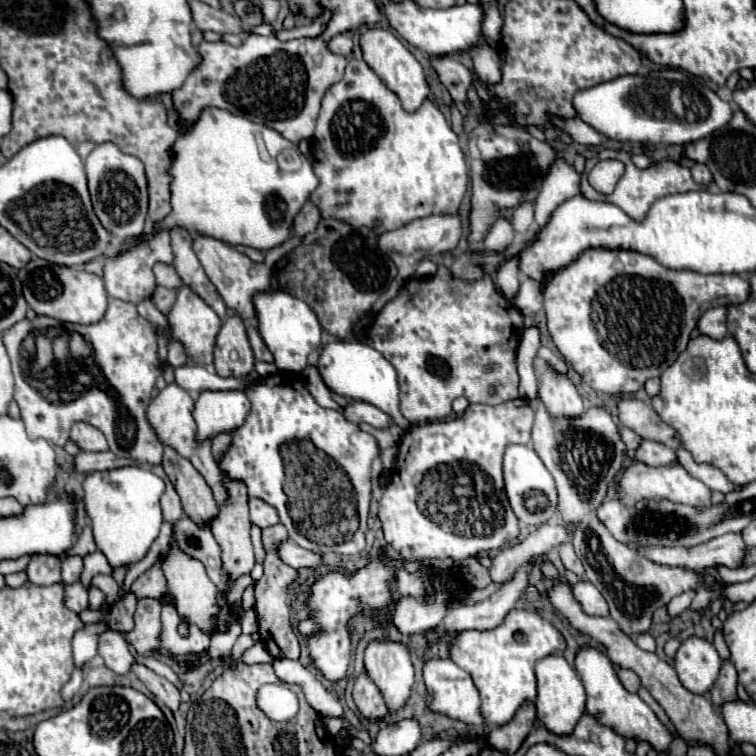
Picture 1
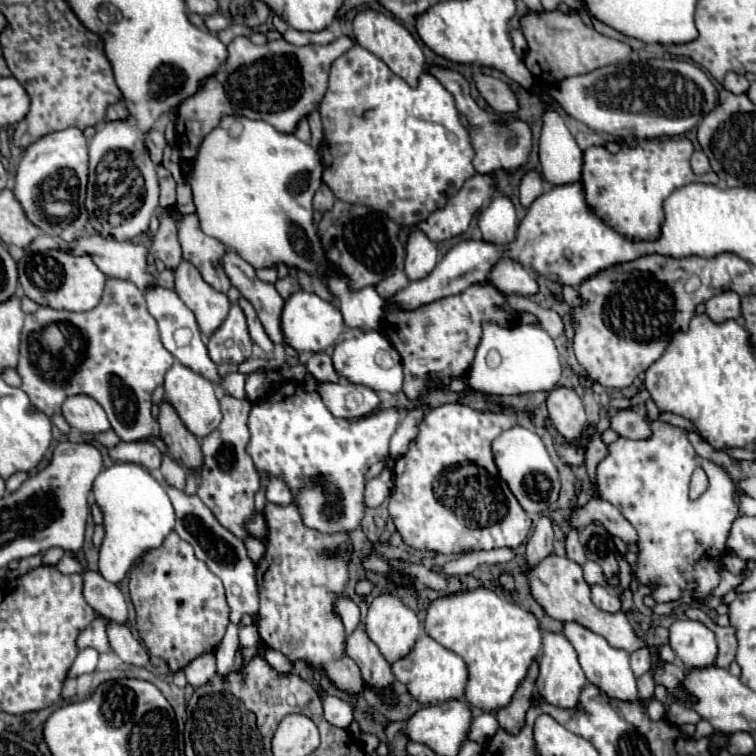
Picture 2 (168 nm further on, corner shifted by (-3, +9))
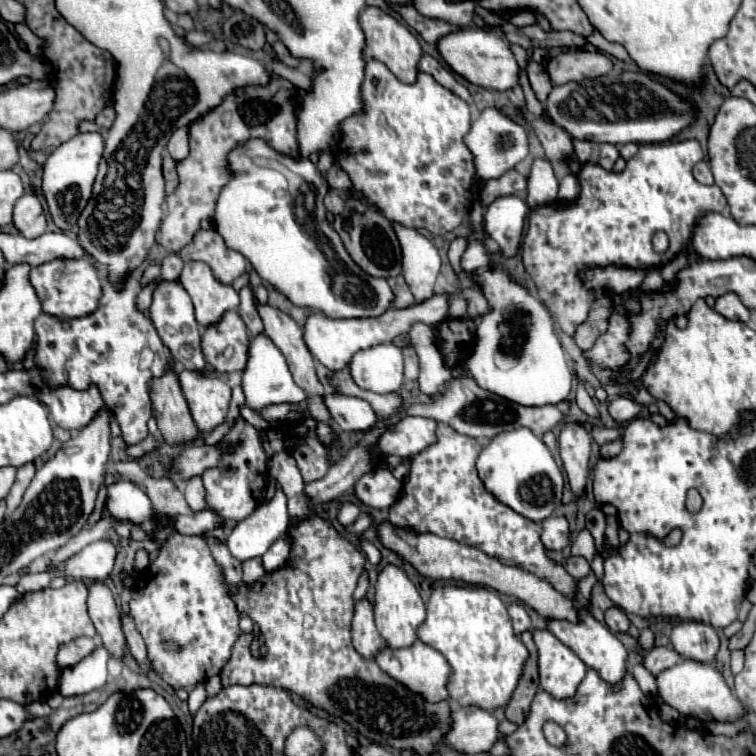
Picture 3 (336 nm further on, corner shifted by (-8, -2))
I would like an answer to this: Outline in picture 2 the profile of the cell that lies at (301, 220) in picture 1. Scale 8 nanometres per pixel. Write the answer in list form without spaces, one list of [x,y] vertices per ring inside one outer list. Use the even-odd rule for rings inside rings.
[[[323,184],[317,192],[315,192],[315,198],[313,198],[313,208],[317,210],[317,212],[327,212],[327,210],[331,210],[333,208],[333,202],[335,202],[335,196],[333,196],[333,192]]]

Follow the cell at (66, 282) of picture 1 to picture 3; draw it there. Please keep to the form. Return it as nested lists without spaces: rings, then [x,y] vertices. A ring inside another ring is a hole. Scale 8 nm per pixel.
[[[88,257],[80,259],[54,259],[50,263],[32,267],[30,281],[42,301],[42,311],[56,317],[84,317],[96,311],[102,295],[102,281],[96,267]]]

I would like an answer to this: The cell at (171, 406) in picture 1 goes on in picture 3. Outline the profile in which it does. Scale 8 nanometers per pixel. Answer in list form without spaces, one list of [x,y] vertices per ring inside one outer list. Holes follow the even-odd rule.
[[[184,369],[178,377],[198,429],[202,433],[210,433],[220,423],[224,423],[232,393],[228,381],[220,377],[214,369]]]

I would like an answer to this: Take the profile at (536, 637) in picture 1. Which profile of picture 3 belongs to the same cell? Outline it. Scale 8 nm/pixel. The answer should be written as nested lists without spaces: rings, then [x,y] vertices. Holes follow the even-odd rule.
[[[444,585],[432,591],[426,609],[426,621],[416,629],[416,635],[446,657],[452,669],[448,679],[450,697],[462,707],[476,705],[486,711],[504,707],[520,681],[528,649],[516,637],[500,595],[486,587]]]

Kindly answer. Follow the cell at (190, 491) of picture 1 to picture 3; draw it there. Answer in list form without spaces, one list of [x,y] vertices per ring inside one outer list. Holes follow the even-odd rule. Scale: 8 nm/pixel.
[[[172,363],[160,379],[152,379],[150,395],[152,417],[156,419],[166,443],[184,443],[198,437],[198,427],[190,415]]]

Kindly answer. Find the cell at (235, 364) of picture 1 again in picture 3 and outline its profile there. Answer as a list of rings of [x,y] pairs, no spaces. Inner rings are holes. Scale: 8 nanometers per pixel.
[[[226,311],[222,319],[202,333],[202,353],[206,363],[220,371],[244,371],[248,359],[248,331],[236,311]]]

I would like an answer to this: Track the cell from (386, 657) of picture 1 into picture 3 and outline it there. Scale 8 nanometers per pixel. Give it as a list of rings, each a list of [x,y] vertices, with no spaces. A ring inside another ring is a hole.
[[[386,565],[380,571],[374,589],[376,589],[376,595],[374,595],[374,619],[376,619],[378,633],[382,635],[386,645],[392,647],[392,649],[410,647],[416,641],[416,629],[426,619],[426,605],[424,605],[424,601],[422,601],[422,597],[418,593],[416,585],[410,581],[406,571],[402,571],[396,565]]]

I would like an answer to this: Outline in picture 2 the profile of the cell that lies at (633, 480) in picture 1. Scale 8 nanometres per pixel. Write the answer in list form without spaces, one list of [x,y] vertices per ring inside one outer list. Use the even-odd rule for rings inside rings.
[[[651,422],[651,428],[653,436],[647,440],[619,438],[609,446],[609,456],[597,466],[599,496],[617,506],[623,512],[623,516],[635,526],[639,534],[639,560],[635,576],[643,584],[659,584],[653,592],[653,598],[657,602],[677,600],[681,596],[681,588],[689,580],[697,582],[697,596],[707,596],[719,584],[721,578],[721,556],[725,554],[725,540],[733,520],[739,516],[735,504],[735,494],[739,490],[719,466],[695,454],[693,446],[689,444],[681,428],[675,428],[667,422]],[[695,468],[705,470],[709,478],[709,488],[697,500],[689,500],[689,484]]]

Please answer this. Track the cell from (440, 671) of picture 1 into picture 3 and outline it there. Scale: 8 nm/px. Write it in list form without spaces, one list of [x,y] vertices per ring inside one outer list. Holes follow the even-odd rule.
[[[416,639],[416,643],[412,643],[412,647],[404,647],[404,649],[390,649],[384,647],[378,655],[376,655],[376,663],[382,671],[386,671],[390,677],[394,677],[396,681],[400,681],[402,685],[406,685],[410,691],[420,693],[426,701],[442,701],[448,699],[448,675],[450,675],[450,665],[444,659],[444,655],[440,655],[436,649],[424,645],[422,641]]]

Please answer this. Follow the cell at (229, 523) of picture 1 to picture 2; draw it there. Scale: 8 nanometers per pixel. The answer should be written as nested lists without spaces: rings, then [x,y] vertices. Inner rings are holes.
[[[223,396],[221,400],[221,414],[223,420],[219,428],[215,428],[209,436],[201,440],[203,448],[203,468],[199,474],[199,490],[197,496],[203,500],[207,508],[215,514],[215,518],[227,528],[233,536],[239,536],[239,540],[247,540],[247,516],[253,512],[253,498],[257,490],[261,488],[261,478],[255,472],[251,456],[245,452],[245,446],[249,442],[249,430],[247,430],[247,414],[251,410],[251,402],[247,398],[233,398]]]

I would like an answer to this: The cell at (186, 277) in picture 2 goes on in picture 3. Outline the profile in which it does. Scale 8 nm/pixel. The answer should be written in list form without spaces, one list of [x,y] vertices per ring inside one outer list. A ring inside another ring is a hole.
[[[202,261],[184,263],[184,271],[178,281],[192,297],[196,321],[202,327],[216,323],[230,307],[238,307],[238,293],[232,285],[220,283],[212,275],[212,269]]]

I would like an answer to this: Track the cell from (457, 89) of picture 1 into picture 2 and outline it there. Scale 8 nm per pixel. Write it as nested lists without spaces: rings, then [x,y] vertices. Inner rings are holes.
[[[479,72],[473,74],[473,80],[475,80],[475,86],[481,92],[481,96],[489,102],[489,106],[495,112],[515,112],[517,110],[517,98],[505,82],[479,74]]]

